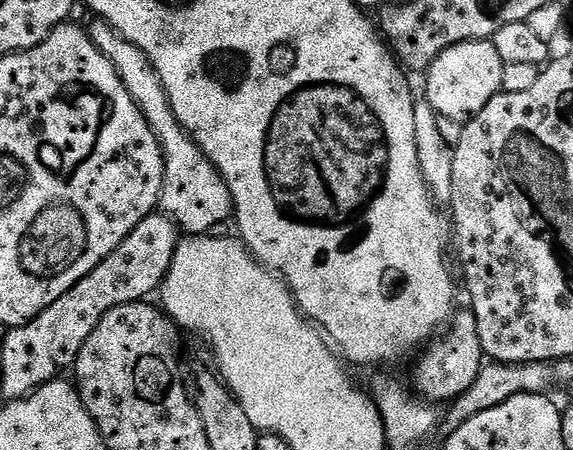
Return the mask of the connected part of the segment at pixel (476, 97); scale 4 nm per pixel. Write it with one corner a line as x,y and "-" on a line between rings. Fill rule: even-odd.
471,40
458,46
450,46
450,50
440,54
428,67
428,81
424,84
423,95
437,116
467,122
477,116
502,91
504,65
492,40

